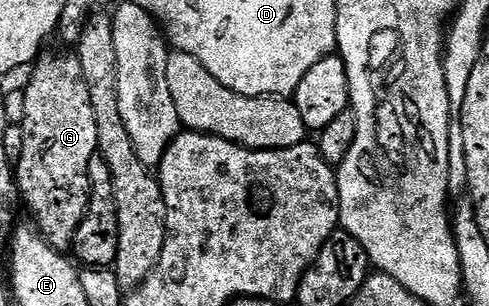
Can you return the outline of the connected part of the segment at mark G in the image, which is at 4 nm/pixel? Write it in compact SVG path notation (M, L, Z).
M77 55L45 56L33 65L34 73L30 81L24 84L25 117L20 127L26 134L26 141L20 162L16 165L16 179L21 199L34 215L33 223L37 231L53 248L66 250L73 245L76 230L88 214L89 208L86 207L90 204L90 159L93 156L95 158L98 152L97 122Z

